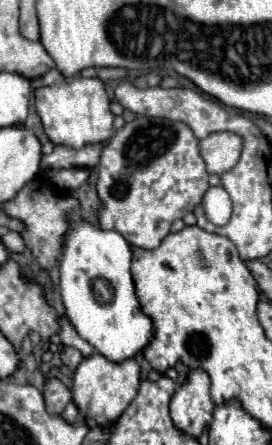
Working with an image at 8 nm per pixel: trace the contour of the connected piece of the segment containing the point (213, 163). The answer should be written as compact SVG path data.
M216 132L200 140L200 156L206 162L208 174L228 172L242 154L242 138L232 132Z

